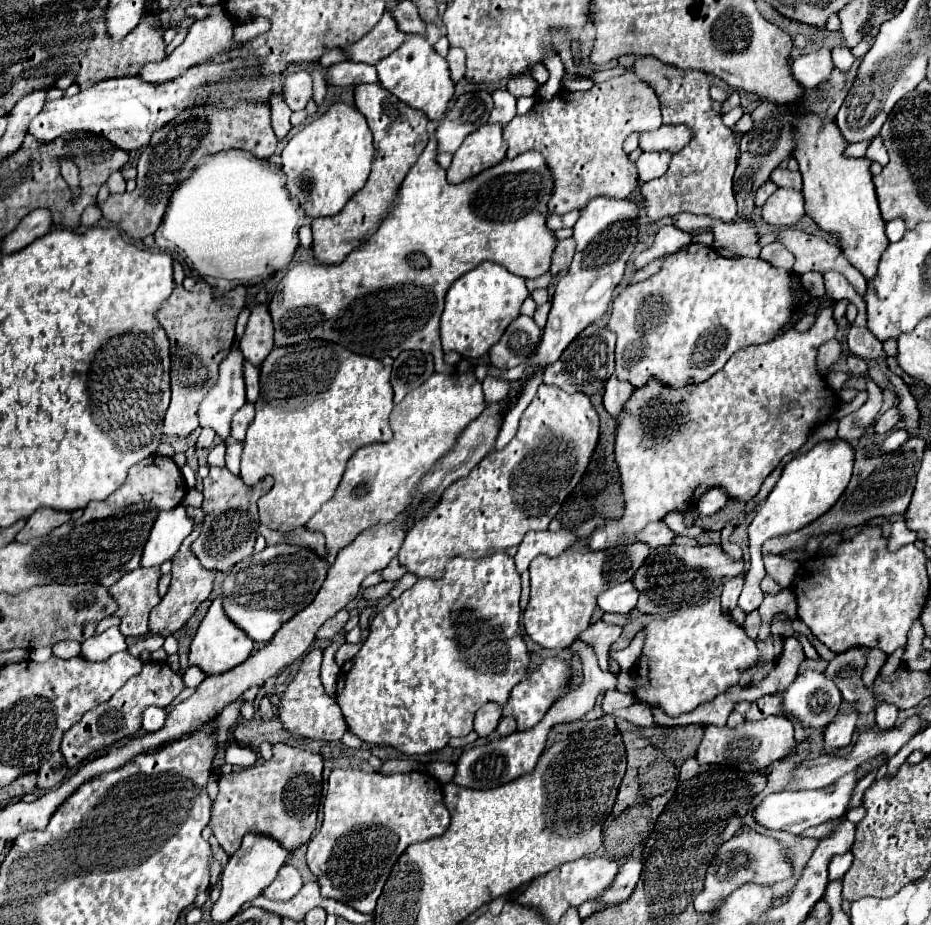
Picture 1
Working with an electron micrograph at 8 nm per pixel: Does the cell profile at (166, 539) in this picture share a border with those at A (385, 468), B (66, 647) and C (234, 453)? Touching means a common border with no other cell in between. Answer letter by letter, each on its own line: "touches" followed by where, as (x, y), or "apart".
A: apart
B: apart
C: apart

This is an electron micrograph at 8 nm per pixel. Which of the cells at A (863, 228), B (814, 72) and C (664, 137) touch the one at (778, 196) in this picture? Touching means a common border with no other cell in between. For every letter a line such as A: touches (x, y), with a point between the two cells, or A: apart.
A: touches (803, 202)
B: apart
C: apart

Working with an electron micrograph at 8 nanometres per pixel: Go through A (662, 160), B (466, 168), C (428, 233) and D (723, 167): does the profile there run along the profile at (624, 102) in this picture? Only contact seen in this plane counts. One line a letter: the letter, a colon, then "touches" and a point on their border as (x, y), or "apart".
A: touches (636, 171)
B: touches (506, 142)
C: touches (548, 169)
D: touches (654, 93)

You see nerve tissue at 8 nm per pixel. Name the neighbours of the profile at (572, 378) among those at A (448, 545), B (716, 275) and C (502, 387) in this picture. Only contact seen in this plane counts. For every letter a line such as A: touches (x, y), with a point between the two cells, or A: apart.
A: touches (566, 391)
B: touches (615, 346)
C: apart

